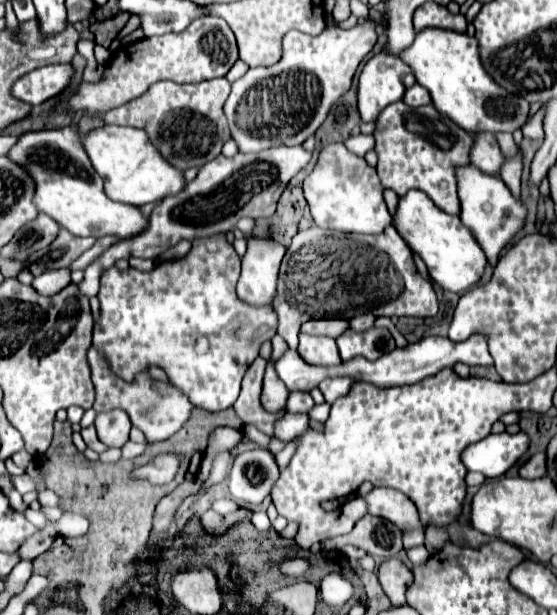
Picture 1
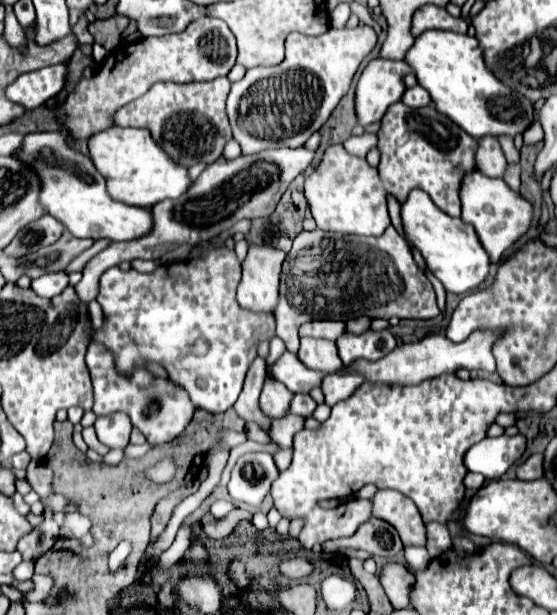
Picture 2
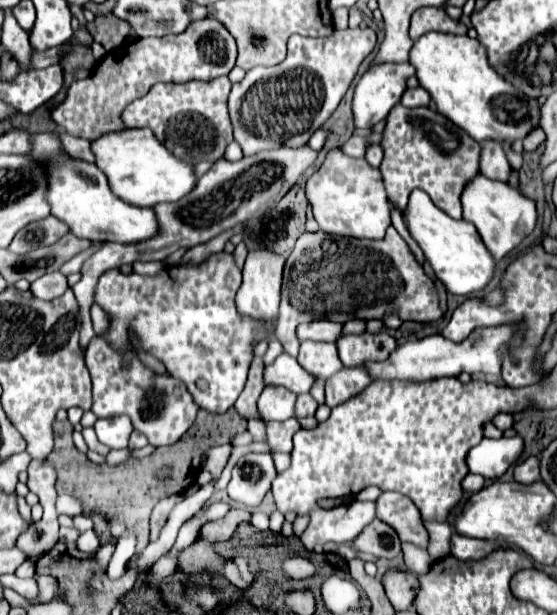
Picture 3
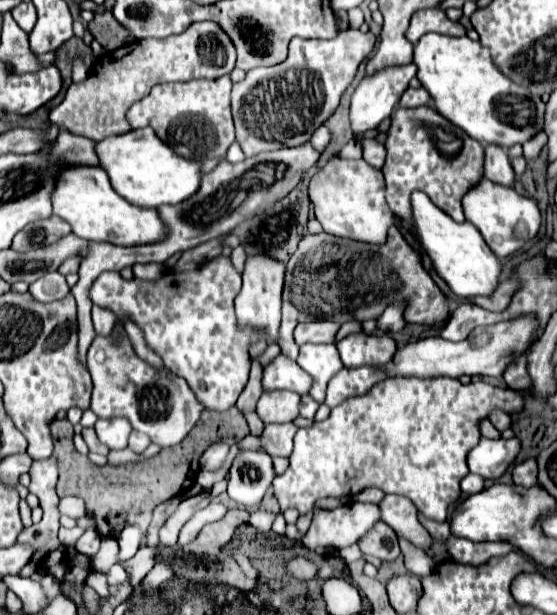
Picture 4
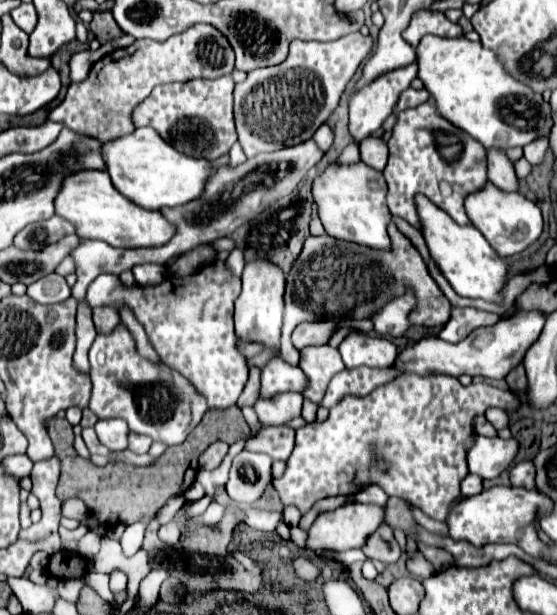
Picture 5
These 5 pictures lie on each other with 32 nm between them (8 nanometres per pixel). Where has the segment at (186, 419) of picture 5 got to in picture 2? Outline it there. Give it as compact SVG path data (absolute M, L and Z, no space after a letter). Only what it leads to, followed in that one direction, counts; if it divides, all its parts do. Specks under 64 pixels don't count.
M92 342L88 346L86 364L90 368L92 384L94 384L94 412L98 416L112 414L112 412L126 412L136 426L148 440L148 444L164 444L176 438L184 426L192 420L192 402L182 388L178 388L172 380L154 378L148 370L136 370L132 378L124 378L108 364L108 352L104 346Z

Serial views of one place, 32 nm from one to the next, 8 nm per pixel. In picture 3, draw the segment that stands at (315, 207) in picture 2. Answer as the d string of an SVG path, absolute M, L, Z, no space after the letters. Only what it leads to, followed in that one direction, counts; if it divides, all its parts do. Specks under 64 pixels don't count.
M342 148L330 150L324 164L306 180L306 198L324 232L356 238L382 238L390 226L390 206L380 170L372 168L364 158L346 156Z

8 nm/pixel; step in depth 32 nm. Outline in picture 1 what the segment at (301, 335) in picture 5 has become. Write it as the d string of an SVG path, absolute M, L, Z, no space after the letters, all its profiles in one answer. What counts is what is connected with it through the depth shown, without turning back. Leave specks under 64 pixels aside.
M322 318L322 320L308 320L306 324L302 324L302 332L324 334L324 336L330 336L330 338L338 338L348 326L350 324L344 318Z

